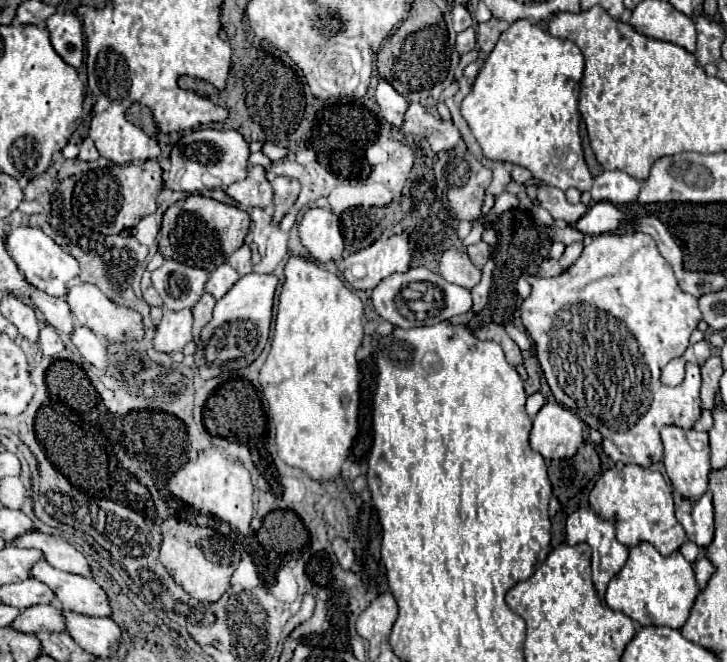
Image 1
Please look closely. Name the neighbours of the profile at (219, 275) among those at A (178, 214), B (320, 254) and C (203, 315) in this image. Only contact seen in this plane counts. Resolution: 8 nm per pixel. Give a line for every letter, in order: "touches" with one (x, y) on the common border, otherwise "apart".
A: touches (218, 266)
B: apart
C: touches (211, 294)

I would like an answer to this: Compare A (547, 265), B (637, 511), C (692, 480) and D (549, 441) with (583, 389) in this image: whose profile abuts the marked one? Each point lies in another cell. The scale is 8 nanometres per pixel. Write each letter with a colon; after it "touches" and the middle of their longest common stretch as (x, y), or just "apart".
A: touches (549, 277)
B: touches (631, 463)
C: touches (662, 440)
D: touches (570, 411)

